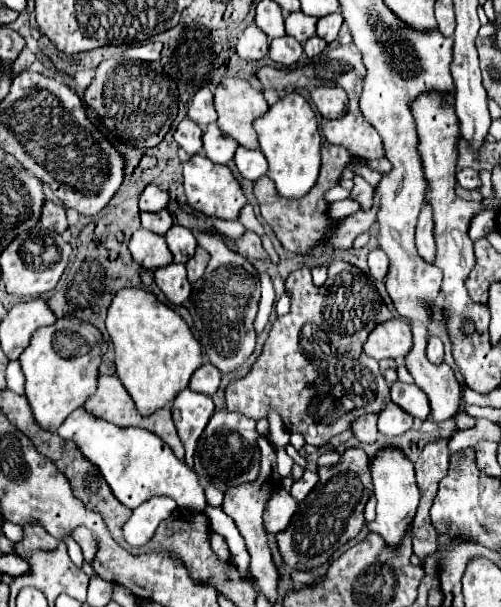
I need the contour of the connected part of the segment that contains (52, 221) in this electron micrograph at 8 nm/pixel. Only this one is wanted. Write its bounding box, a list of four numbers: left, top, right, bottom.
[41,201,67,233]

